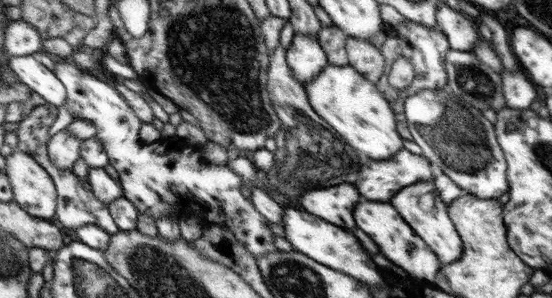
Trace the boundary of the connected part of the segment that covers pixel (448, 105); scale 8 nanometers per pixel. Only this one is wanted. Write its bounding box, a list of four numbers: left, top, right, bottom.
[403,88,508,199]

